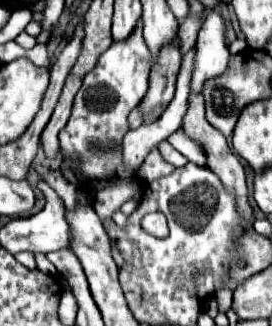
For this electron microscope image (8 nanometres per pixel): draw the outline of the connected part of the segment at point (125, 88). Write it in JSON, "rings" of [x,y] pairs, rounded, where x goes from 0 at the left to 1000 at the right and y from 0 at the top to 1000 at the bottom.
{"rings":[[[507,67],[485,110],[456,129],[419,129],[397,160],[382,160],[338,221],[316,227],[294,282],[279,288],[265,356],[250,380],[221,399],[221,466],[235,485],[279,479],[279,503],[324,558],[368,558],[375,571],[412,564],[485,564],[500,571],[493,620],[522,613],[522,552],[507,515],[478,515],[449,485],[449,423],[478,399],[471,350],[515,325],[544,282],[551,227],[551,160],[529,141],[522,74]]]}

